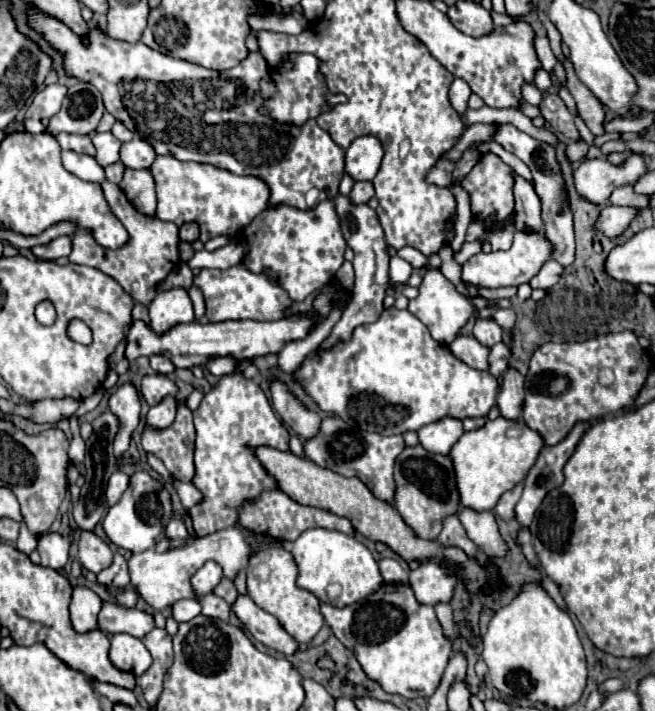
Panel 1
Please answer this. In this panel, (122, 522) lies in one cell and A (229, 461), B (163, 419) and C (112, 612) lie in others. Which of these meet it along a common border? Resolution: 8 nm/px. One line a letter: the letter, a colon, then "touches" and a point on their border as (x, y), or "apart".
A: apart
B: apart
C: apart

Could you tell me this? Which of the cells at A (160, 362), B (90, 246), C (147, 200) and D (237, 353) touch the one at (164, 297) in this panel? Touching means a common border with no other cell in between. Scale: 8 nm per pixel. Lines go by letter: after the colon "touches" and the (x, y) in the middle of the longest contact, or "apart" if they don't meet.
A: apart
B: touches (153, 298)
C: apart
D: touches (169, 328)

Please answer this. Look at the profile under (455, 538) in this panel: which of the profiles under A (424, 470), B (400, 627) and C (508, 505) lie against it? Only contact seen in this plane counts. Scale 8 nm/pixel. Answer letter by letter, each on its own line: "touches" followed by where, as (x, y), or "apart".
A: touches (442, 524)
B: apart
C: apart

